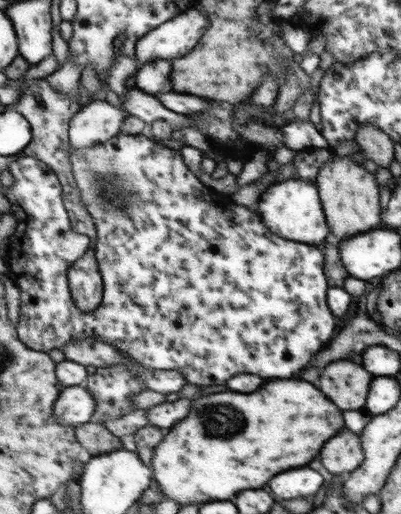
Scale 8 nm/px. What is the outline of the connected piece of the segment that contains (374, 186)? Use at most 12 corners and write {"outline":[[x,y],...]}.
{"outline":[[335,155],[315,181],[336,244],[378,228],[372,170]]}

